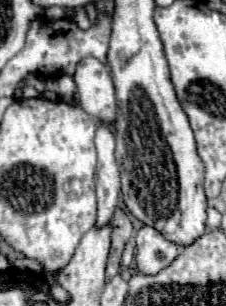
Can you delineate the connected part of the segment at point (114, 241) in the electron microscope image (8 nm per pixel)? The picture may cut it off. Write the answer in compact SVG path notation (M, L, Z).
M119 208L111 220L111 252L109 252L109 262L107 262L107 280L111 280L115 274L119 274L119 262L121 262L121 254L123 248L127 244L127 240L133 236L133 226L131 220L127 218L127 214Z

